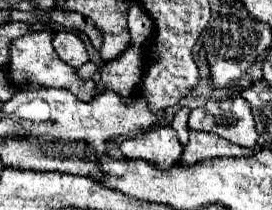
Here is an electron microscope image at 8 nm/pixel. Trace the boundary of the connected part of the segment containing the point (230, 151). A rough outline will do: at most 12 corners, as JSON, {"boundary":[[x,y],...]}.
{"boundary":[[188,128],[182,164],[250,156],[222,136]]}

